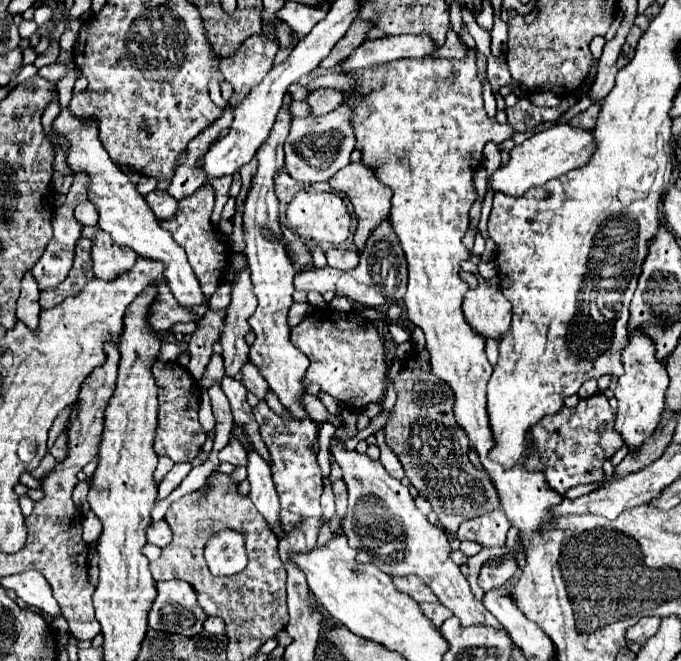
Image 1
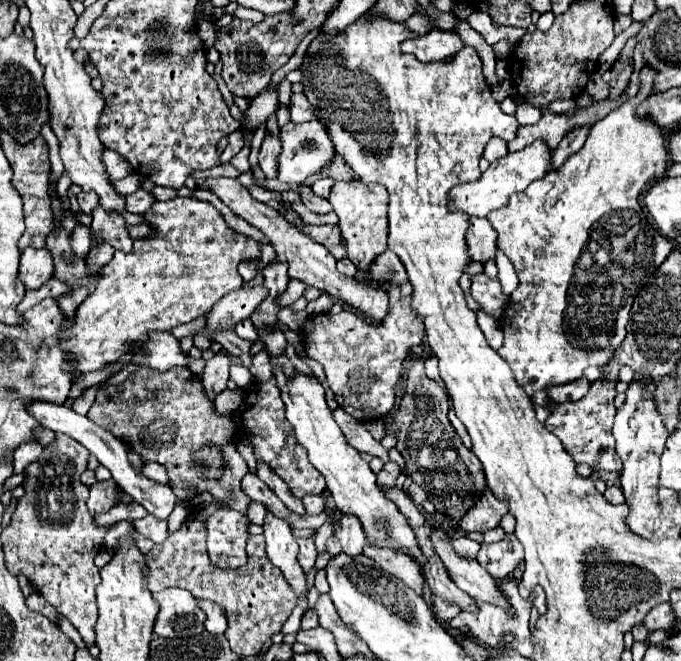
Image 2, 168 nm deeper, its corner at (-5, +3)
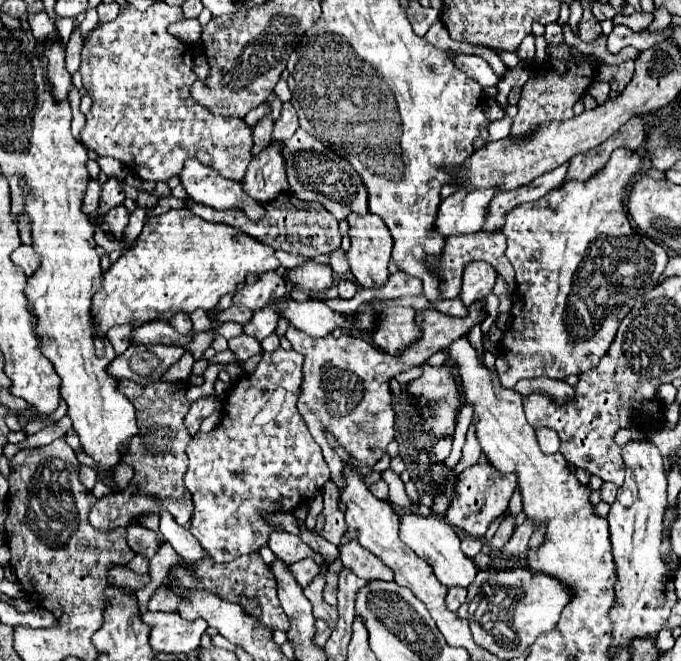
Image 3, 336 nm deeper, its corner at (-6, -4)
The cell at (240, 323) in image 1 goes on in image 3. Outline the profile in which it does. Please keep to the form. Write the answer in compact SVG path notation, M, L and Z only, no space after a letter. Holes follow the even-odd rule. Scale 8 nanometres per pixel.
M205 395L205 397L197 399L197 401L191 405L191 409L189 409L189 413L187 413L187 419L185 419L187 429L191 431L191 435L195 435L195 433L199 431L199 425L201 425L201 421L203 421L205 417L209 417L211 413L221 411L221 409L223 409L223 405L221 405L221 401L219 401L215 395Z

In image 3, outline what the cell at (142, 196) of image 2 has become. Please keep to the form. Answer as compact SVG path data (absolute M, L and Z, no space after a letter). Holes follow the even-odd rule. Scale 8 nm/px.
M119 205L119 207L115 207L115 209L111 209L109 213L107 213L107 219L105 219L105 223L101 225L101 229L103 231L113 231L115 233L115 237L119 239L121 237L121 233L125 231L125 227L127 227L127 223L129 223L129 209L125 207L125 205Z

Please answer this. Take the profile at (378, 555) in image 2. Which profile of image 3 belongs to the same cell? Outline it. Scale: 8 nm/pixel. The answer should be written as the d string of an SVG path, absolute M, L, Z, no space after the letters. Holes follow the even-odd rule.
M355 541L339 545L339 559L345 567L351 567L363 579L395 581L395 573L379 557L363 551L363 547L359 547L359 543Z

